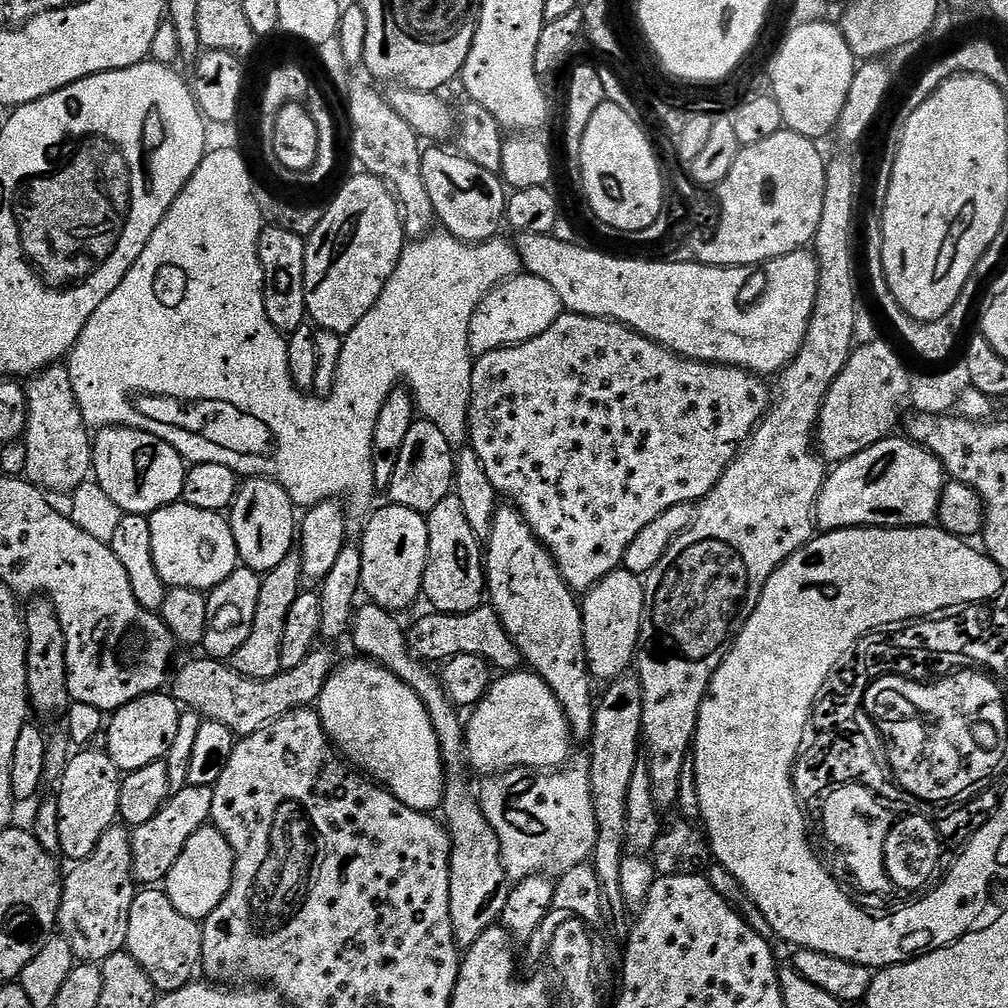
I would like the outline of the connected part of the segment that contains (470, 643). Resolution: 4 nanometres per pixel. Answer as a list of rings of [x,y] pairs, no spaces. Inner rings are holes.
[[[490,604],[481,605],[472,612],[457,616],[431,615],[414,621],[412,629],[410,627],[407,629],[408,648],[412,655],[420,657],[425,662],[433,662],[432,660],[447,662],[462,654],[474,654],[481,656],[500,672],[515,671],[521,667],[523,656],[510,636],[506,634],[497,612]]]

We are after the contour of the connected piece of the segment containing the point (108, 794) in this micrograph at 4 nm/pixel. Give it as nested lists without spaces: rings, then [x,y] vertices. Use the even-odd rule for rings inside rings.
[[[80,750],[80,752],[71,757],[68,761],[68,765],[66,766],[66,770],[62,775],[60,775],[58,781],[58,790],[57,802],[58,802],[58,833],[61,838],[61,853],[66,857],[69,856],[69,861],[75,862],[77,860],[85,860],[89,854],[94,850],[94,846],[98,846],[98,838],[102,838],[102,834],[106,834],[106,830],[110,830],[118,820],[120,815],[120,811],[118,810],[118,794],[120,793],[120,782],[122,779],[122,773],[118,766],[114,766],[114,762],[110,757],[108,757],[107,751],[100,750],[100,752],[86,752],[90,750]]]

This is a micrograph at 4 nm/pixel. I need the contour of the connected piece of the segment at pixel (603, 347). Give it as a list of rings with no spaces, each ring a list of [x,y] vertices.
[[[565,311],[538,338],[530,342],[516,344],[513,348],[499,348],[479,357],[472,366],[472,393],[468,407],[468,440],[470,446],[482,458],[494,490],[505,501],[511,502],[530,526],[530,530],[540,539],[554,558],[562,578],[577,594],[586,594],[606,574],[616,571],[624,563],[626,546],[634,542],[634,537],[642,526],[650,526],[658,514],[670,510],[670,506],[699,502],[714,490],[725,470],[732,465],[738,449],[756,430],[770,407],[770,388],[759,375],[744,368],[729,368],[727,364],[706,364],[703,360],[688,360],[677,356],[661,344],[648,340],[640,332],[618,324],[615,320],[603,320],[597,316],[579,316],[577,312]]]

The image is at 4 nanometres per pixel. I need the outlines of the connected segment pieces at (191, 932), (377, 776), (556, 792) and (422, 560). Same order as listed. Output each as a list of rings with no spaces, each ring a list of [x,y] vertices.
[[[148,886],[137,891],[130,906],[130,926],[126,926],[126,951],[146,970],[157,993],[182,990],[182,986],[193,983],[192,976],[201,967],[202,934],[201,921],[186,918],[170,902],[167,891]]]
[[[367,658],[355,659],[333,667],[328,675],[318,701],[324,733],[349,765],[387,788],[398,802],[435,813],[444,803],[446,773],[426,706],[389,668]]]
[[[565,767],[563,770],[533,770],[511,768],[509,772],[492,774],[478,788],[480,809],[498,834],[502,866],[509,881],[519,882],[541,874],[563,874],[579,864],[587,864],[596,848],[596,819],[587,767]]]
[[[391,502],[385,505],[385,508],[377,507],[367,517],[364,537],[358,541],[362,558],[360,587],[371,603],[382,606],[387,612],[400,614],[403,608],[410,607],[416,599],[419,601],[424,590],[428,521],[423,512],[415,512]]]

